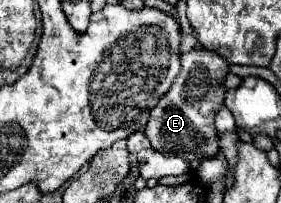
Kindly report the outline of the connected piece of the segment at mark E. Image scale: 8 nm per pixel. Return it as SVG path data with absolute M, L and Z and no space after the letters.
M205 48L189 50L181 54L181 72L171 84L169 92L151 110L151 118L145 126L147 138L153 150L167 156L179 156L183 160L193 160L201 156L215 154L217 130L215 130L215 110L223 106L225 86L223 80L229 74L229 64L219 58L219 54Z

